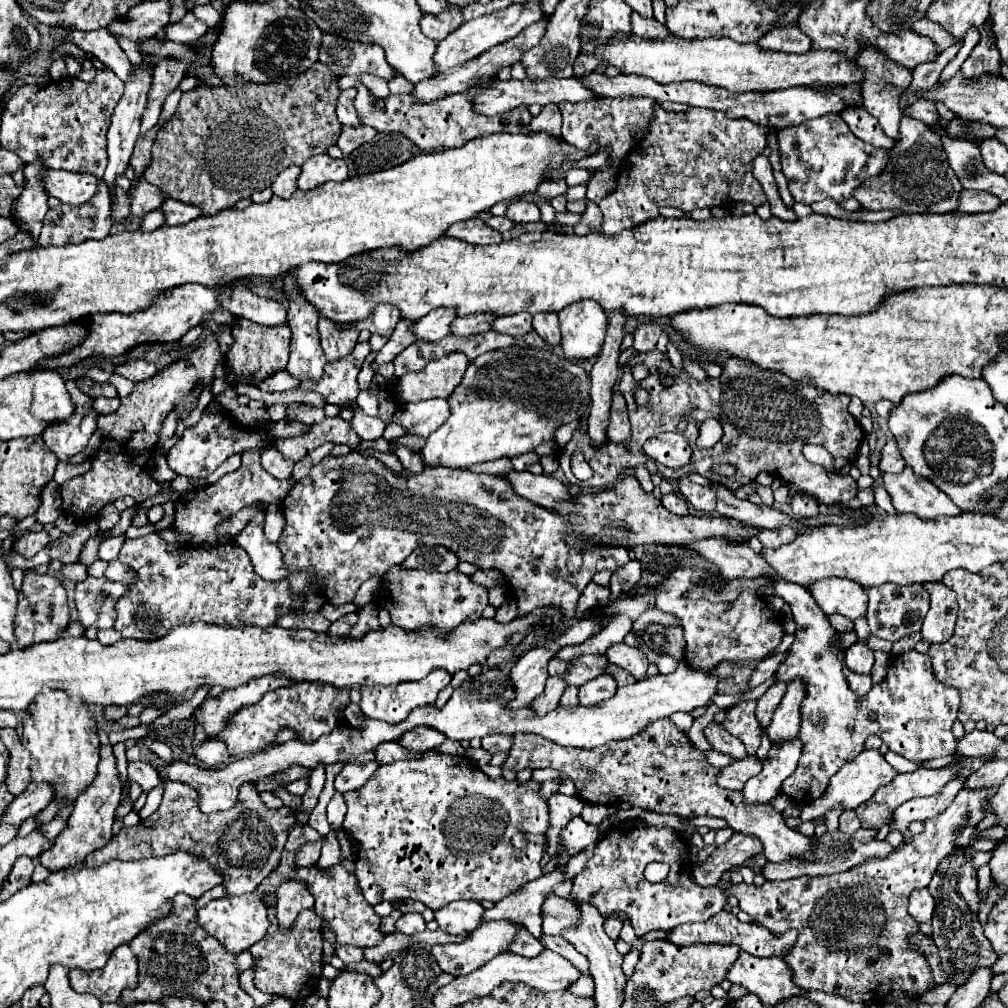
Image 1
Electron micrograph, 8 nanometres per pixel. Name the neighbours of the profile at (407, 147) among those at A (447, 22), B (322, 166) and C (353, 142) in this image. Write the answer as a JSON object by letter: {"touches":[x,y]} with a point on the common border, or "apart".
{"A":"apart","B":{"touches":[347,167]},"C":{"touches":[361,145]}}

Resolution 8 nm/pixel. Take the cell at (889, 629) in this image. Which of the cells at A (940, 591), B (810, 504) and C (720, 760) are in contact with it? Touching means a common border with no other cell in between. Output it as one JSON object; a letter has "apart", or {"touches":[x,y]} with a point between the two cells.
{"A":{"touches":[929,605]},"B":"apart","C":"apart"}

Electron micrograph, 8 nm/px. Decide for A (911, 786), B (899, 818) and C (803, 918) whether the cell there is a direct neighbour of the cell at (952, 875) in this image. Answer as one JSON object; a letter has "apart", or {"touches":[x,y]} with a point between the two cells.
{"A":"apart","B":"apart","C":{"touches":[935,869]}}

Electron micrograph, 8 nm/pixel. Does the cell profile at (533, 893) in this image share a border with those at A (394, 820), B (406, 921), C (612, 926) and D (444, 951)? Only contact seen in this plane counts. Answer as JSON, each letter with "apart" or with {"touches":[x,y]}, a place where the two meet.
{"A":{"touches":[519,888]},"B":"apart","C":"apart","D":{"touches":[504,919]}}

